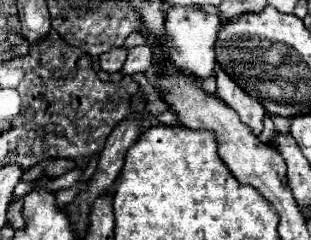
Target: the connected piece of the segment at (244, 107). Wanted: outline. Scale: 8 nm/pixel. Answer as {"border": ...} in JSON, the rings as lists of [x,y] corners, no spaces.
{"border":[[[222,67],[218,71],[218,75],[216,75],[216,83],[218,83],[216,95],[228,107],[232,107],[238,113],[238,117],[240,117],[240,121],[244,125],[248,125],[256,135],[260,135],[262,119],[264,119],[264,107],[260,103],[256,103],[256,99],[252,99],[242,87],[238,87],[234,83],[234,79],[230,79],[230,75],[224,73]]]}

